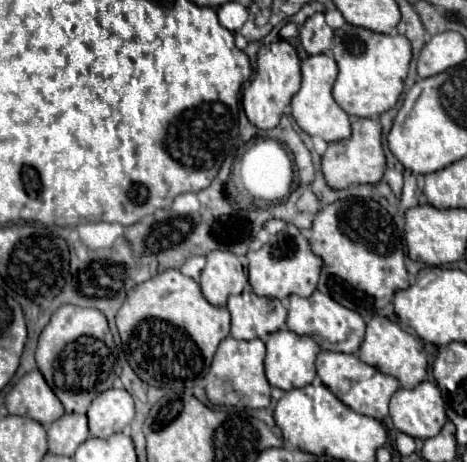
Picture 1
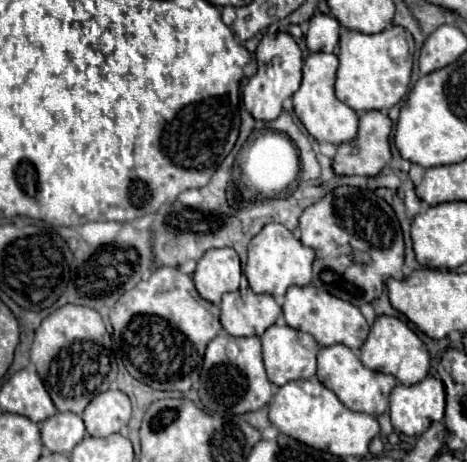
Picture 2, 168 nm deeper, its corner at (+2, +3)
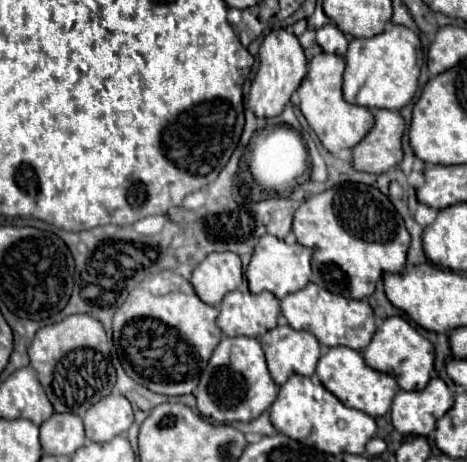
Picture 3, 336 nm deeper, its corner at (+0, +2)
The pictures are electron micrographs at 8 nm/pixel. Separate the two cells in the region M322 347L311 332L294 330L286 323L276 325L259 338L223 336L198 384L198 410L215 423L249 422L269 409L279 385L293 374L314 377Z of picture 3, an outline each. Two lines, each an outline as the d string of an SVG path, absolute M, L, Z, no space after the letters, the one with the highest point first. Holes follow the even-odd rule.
M281 323L276 325L274 329L268 330L259 339L268 365L268 371L270 371L270 376L276 384L285 384L293 374L314 377L322 347L311 332L294 330L292 326Z
M223 336L198 384L198 410L215 423L249 422L269 409L277 398L279 384L270 376L259 338Z

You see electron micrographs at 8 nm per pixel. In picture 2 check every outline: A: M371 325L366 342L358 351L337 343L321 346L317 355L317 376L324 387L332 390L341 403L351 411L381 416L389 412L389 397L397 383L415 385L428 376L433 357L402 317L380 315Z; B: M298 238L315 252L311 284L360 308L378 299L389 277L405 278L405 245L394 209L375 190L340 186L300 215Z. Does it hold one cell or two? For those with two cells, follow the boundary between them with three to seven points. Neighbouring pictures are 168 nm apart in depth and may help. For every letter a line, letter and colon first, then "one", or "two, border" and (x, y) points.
A: two, border (358, 351), (358, 358), (364, 365), (391, 374), (398, 382)
B: one

